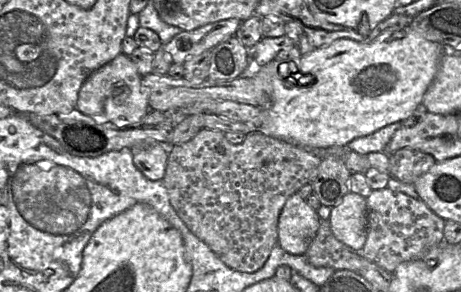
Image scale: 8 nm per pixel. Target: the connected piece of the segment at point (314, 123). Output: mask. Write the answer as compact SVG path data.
M405 27L383 32L370 43L338 39L326 47L315 48L302 55L298 71L301 75L314 76L311 85L300 85L283 79L278 72L281 62L272 60L254 74L271 85L272 95L267 117L258 131L306 149L346 146L355 138L370 135L410 117L416 107L423 103L423 97L437 74L444 54L444 45L424 38L411 27Z

